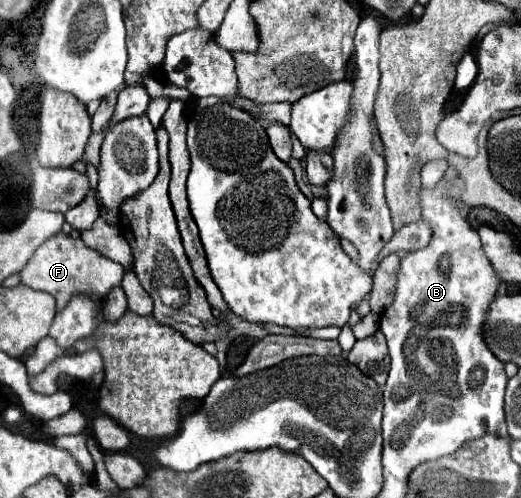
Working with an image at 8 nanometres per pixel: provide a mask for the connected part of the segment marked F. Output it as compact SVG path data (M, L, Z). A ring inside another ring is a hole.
M57 233L35 249L33 257L27 261L27 265L21 269L19 275L23 285L51 293L57 299L57 311L61 311L75 293L83 293L83 295L91 293L95 299L99 297L105 299L115 285L121 285L123 273L125 267L121 263L115 263L103 257L101 253L89 249L79 237L73 239L71 235Z

